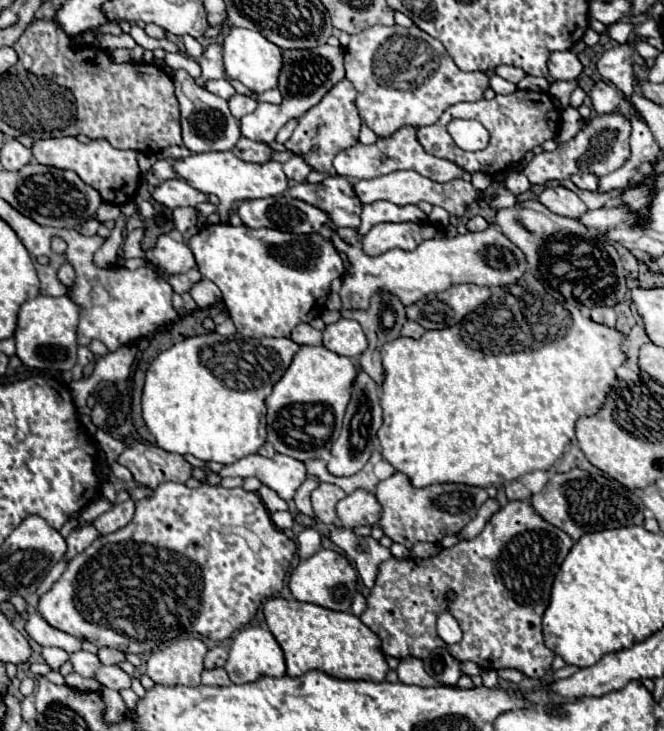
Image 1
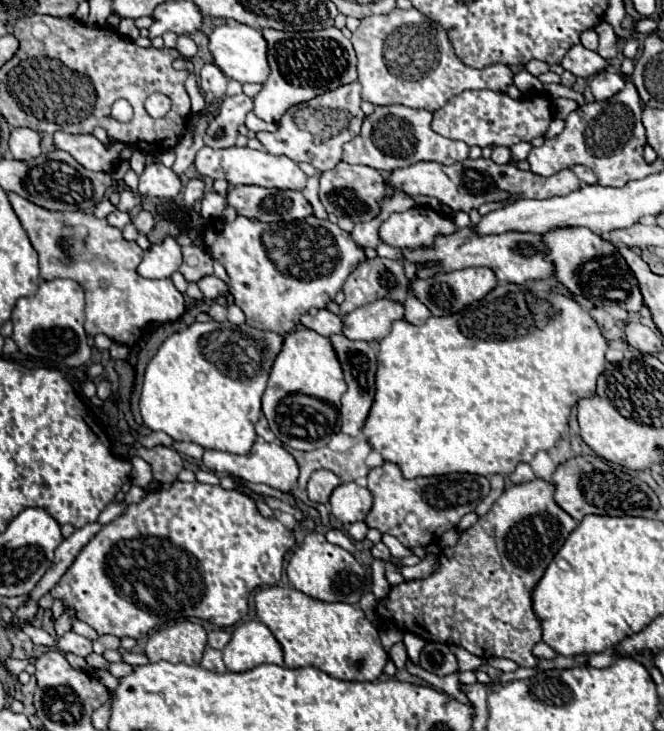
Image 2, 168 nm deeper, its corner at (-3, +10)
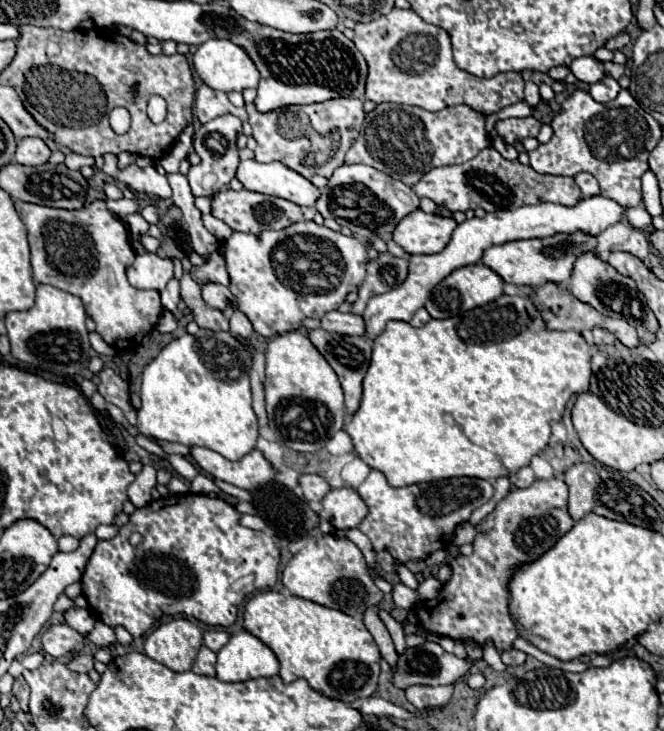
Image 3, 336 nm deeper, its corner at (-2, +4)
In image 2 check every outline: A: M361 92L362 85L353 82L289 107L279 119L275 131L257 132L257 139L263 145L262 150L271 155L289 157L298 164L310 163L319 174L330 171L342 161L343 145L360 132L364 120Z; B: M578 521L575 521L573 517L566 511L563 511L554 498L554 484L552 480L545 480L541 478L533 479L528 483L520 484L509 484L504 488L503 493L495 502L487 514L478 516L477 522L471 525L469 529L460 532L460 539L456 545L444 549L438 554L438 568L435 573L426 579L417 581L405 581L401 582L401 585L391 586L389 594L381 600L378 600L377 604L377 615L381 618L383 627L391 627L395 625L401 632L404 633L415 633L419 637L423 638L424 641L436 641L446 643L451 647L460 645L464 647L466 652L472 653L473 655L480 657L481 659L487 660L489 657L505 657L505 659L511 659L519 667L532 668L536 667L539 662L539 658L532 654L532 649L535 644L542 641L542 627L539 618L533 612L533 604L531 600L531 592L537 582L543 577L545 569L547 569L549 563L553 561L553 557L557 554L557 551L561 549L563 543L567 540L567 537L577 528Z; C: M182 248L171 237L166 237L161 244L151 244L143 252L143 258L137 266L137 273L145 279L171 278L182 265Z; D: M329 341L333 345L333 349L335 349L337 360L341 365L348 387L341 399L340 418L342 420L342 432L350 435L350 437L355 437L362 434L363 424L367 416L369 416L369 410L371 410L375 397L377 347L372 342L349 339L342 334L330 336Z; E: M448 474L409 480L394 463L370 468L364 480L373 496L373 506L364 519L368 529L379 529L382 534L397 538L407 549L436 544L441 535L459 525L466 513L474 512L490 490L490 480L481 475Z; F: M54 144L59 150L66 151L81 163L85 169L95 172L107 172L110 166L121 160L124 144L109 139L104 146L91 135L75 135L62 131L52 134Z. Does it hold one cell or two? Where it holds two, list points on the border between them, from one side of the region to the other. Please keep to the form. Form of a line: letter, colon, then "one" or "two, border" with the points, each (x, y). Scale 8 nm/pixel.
A: one
B: one
C: one
D: one
E: one
F: one

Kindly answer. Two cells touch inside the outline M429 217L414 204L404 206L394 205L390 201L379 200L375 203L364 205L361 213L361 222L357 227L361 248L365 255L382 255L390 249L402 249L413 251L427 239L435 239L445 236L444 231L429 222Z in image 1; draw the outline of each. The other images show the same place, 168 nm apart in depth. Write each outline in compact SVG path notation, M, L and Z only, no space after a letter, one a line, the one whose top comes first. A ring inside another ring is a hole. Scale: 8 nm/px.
M379 200L364 205L361 222L357 227L359 238L364 237L374 225L383 222L412 222L416 224L429 223L429 217L414 204L404 206L394 205L390 201Z
M383 222L374 225L361 238L361 248L365 255L382 255L390 249L413 251L427 239L445 236L444 231L429 223Z

